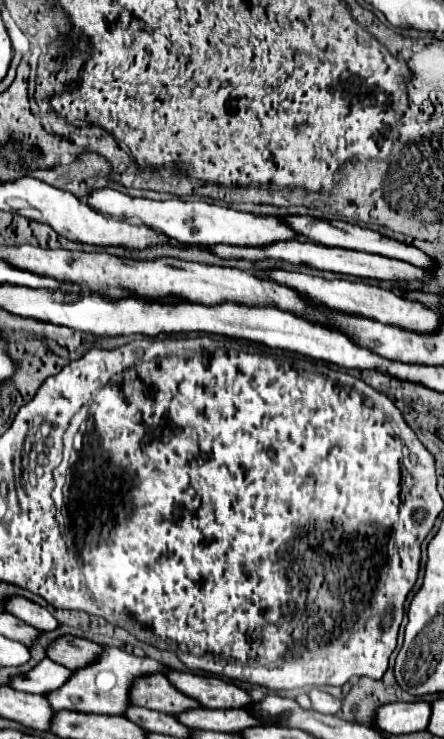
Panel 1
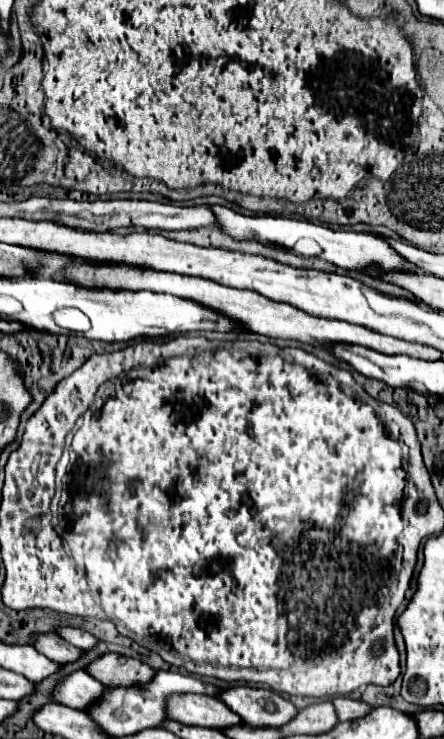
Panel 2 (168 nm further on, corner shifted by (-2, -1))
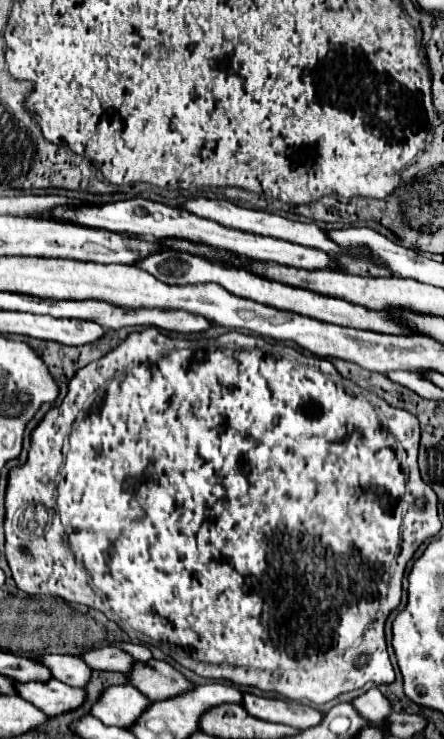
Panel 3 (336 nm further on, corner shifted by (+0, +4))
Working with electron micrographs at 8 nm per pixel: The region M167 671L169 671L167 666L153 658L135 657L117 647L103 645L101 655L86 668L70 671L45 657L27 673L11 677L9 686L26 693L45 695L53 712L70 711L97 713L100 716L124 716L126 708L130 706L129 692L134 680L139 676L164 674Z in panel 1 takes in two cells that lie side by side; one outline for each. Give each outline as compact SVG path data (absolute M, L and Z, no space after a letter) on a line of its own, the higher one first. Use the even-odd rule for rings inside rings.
M103 645L101 655L86 668L72 671L70 680L60 685L54 692L47 692L46 699L53 712L70 711L81 713L97 713L100 716L124 716L130 706L130 687L139 676L169 671L168 667L149 657L135 657L126 651Z
M45 657L27 673L11 677L9 686L26 693L44 696L47 692L54 692L60 685L66 684L71 673L72 671L63 665Z

